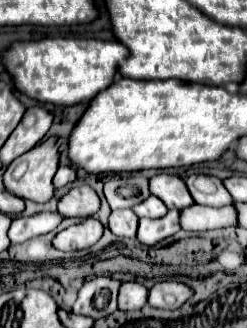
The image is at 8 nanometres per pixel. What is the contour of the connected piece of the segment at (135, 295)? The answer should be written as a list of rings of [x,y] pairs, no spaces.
[[[123,282],[119,288],[119,310],[129,312],[147,304],[147,288],[139,282]]]

